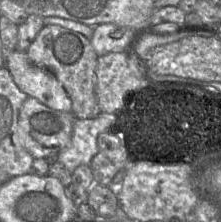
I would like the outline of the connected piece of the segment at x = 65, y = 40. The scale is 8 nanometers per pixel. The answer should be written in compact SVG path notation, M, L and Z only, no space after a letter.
M45 25L27 50L29 60L51 72L61 83L72 102L72 114L78 119L92 119L101 110L95 95L98 55L90 39L60 25Z

